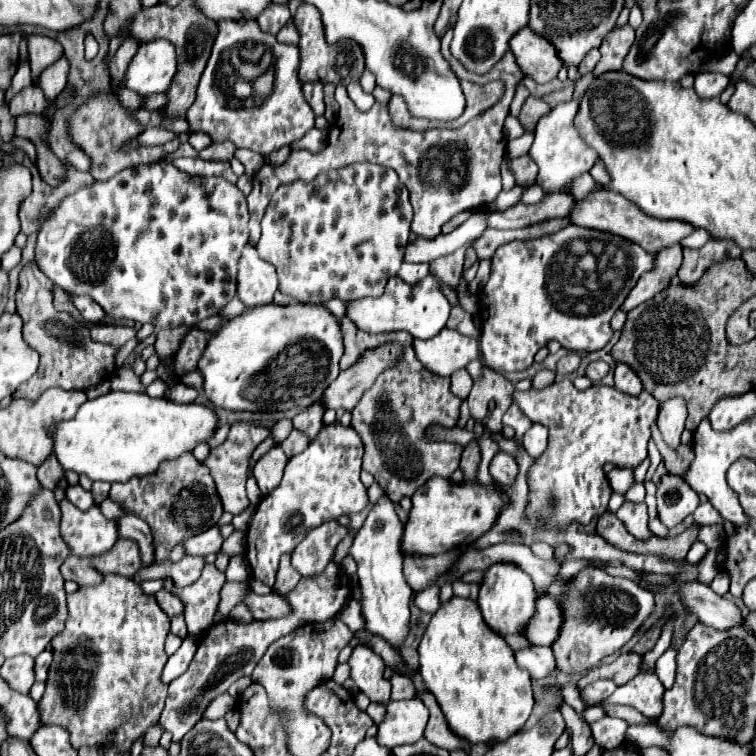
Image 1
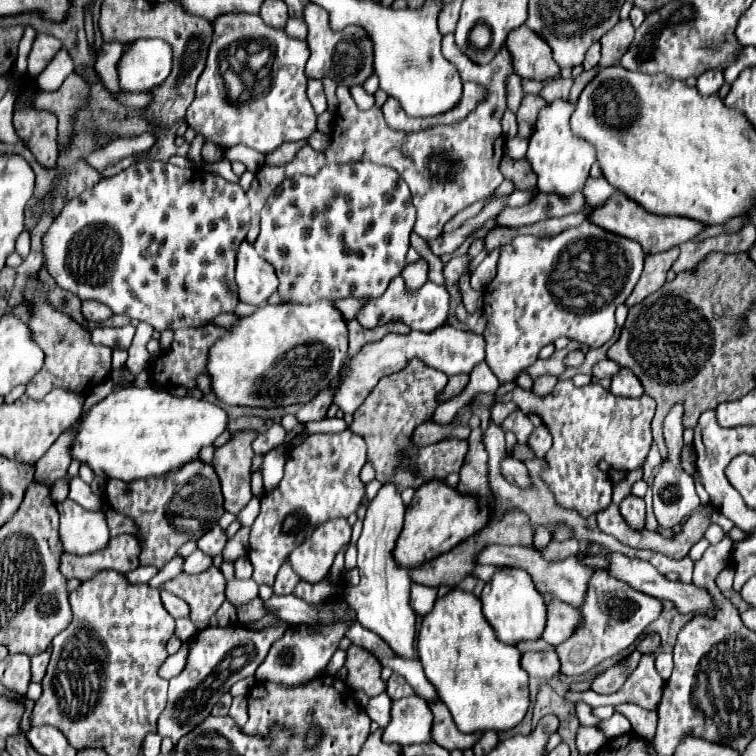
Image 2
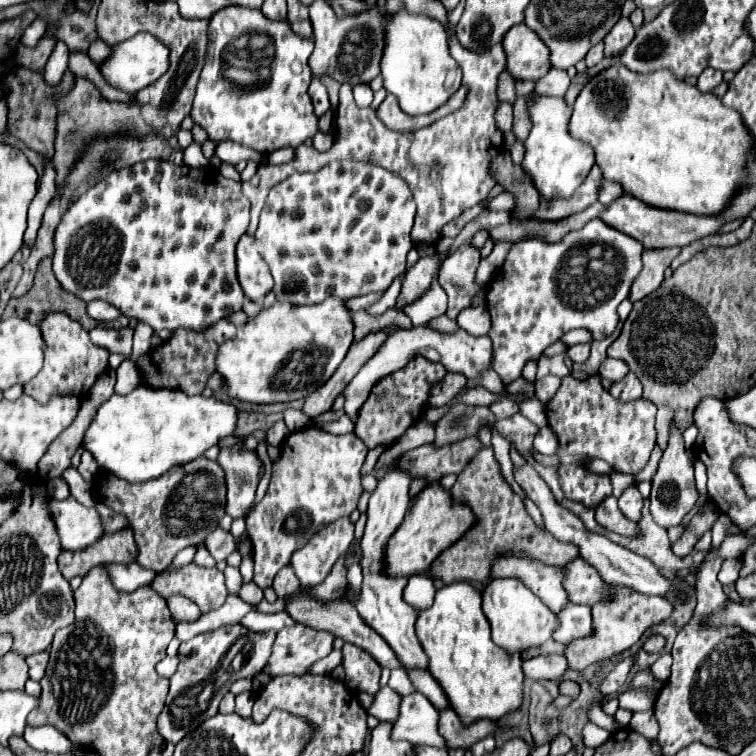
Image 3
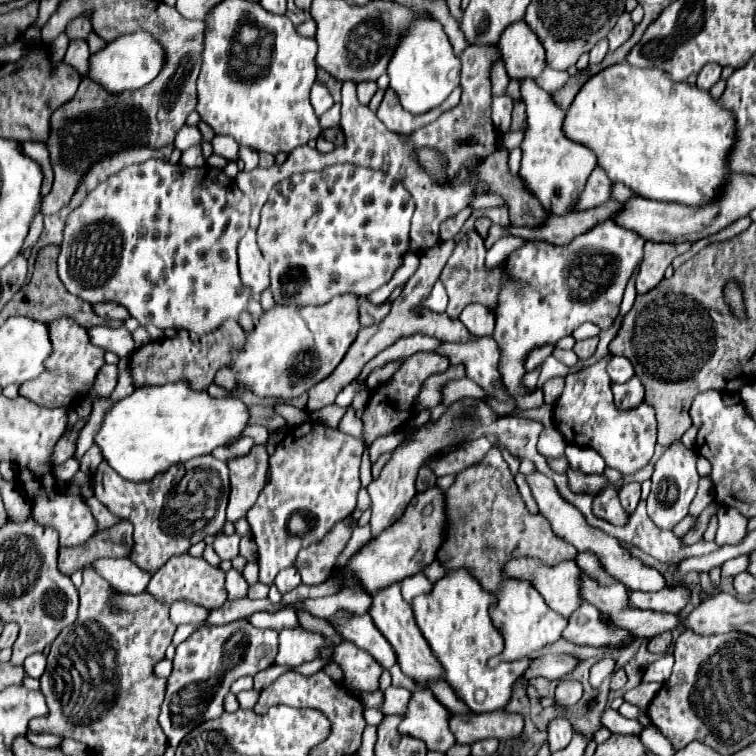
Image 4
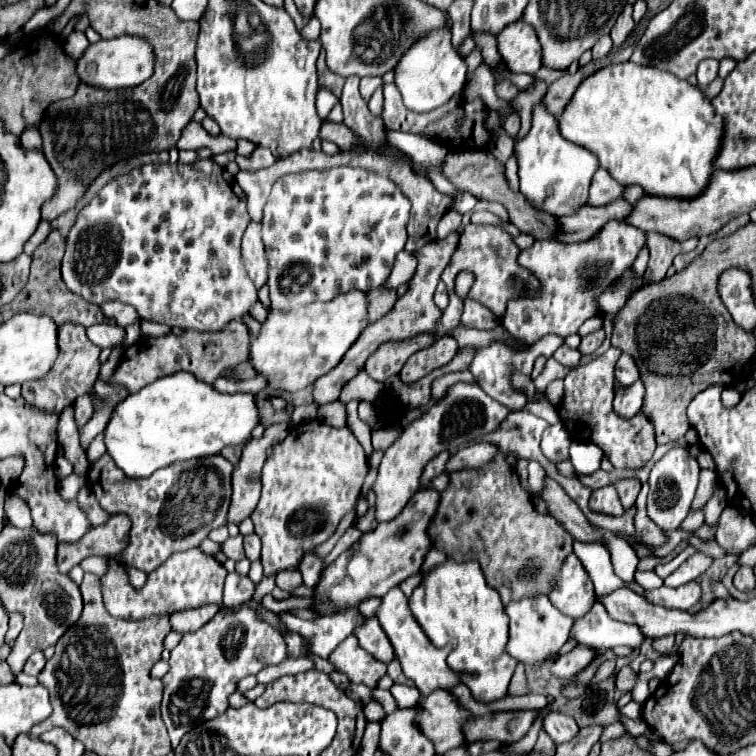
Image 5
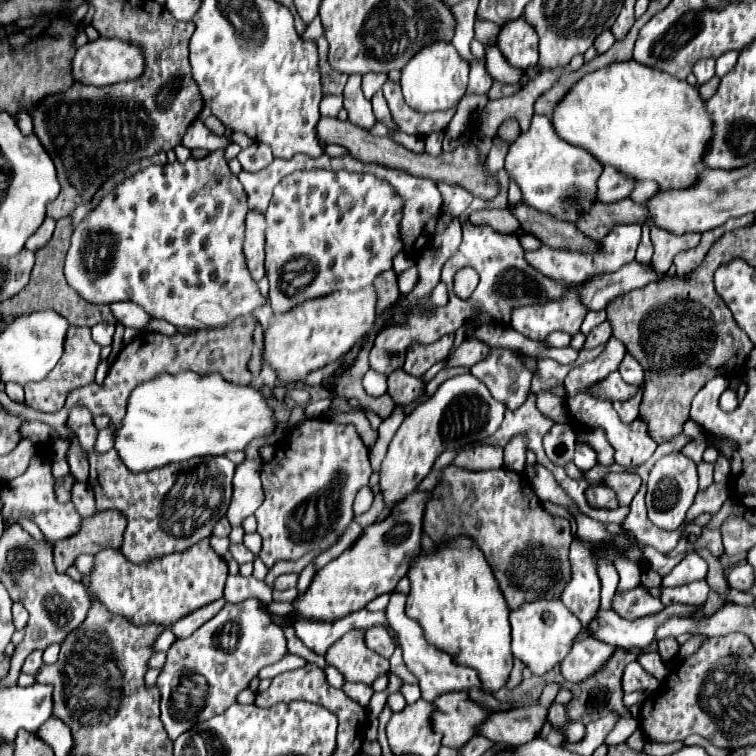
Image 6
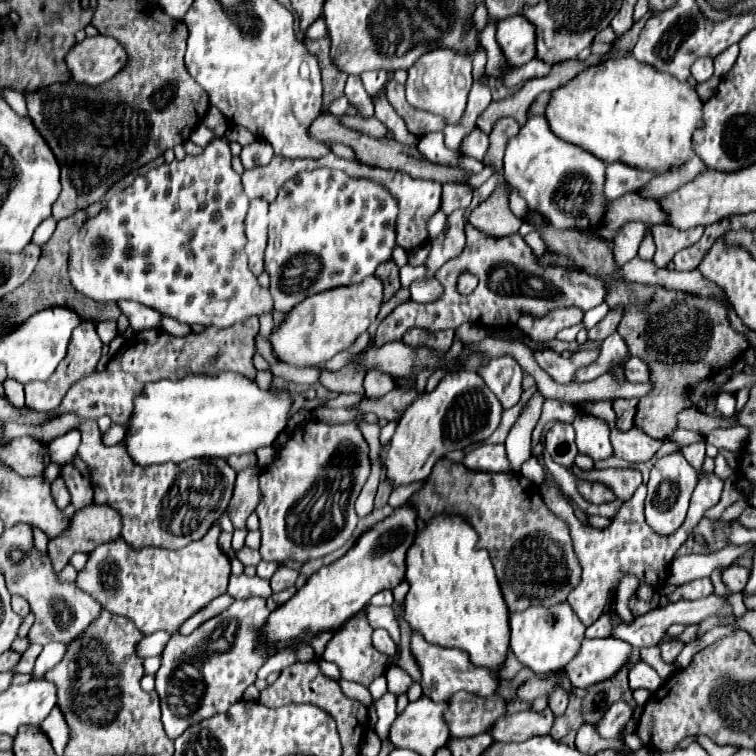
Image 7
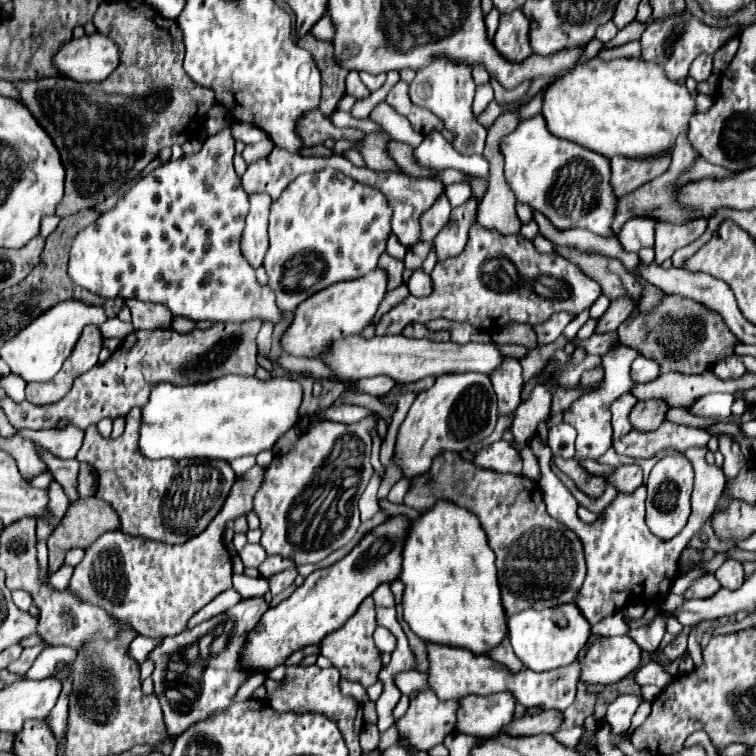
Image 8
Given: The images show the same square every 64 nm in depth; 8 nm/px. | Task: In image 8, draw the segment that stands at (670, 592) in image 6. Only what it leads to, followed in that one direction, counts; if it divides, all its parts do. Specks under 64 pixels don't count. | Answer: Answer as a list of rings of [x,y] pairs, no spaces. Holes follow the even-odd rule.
[[[706,574],[706,576],[702,576],[700,580],[696,580],[688,590],[686,590],[686,598],[690,600],[690,598],[710,598],[712,594],[716,594],[718,590],[720,590],[722,586],[720,586],[720,582],[716,580],[716,576],[714,574]]]

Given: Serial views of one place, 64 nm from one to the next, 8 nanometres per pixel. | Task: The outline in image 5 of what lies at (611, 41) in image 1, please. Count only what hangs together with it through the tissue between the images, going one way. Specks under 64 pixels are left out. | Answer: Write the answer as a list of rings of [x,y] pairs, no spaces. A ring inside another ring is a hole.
[[[626,4],[624,10],[622,10],[622,14],[618,16],[618,20],[616,20],[612,32],[610,32],[610,36],[612,36],[612,40],[614,40],[614,46],[622,44],[622,42],[628,38],[628,34],[632,32],[634,26],[636,26],[636,22],[632,20],[632,6]]]

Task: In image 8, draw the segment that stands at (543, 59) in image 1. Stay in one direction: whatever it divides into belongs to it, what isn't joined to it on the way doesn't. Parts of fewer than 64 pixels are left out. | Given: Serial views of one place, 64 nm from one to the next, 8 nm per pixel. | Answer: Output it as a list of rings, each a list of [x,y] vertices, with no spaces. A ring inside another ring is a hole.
[[[522,10],[502,14],[500,28],[492,38],[494,48],[510,62],[526,60],[532,54],[532,48],[528,44],[528,28],[530,22]]]

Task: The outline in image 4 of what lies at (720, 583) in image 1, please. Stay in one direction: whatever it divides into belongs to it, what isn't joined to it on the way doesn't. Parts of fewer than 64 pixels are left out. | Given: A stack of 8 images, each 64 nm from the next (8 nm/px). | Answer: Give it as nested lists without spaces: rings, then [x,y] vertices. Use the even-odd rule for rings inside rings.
[[[744,554],[737,558],[733,558],[724,562],[721,566],[721,576],[736,576],[740,572],[747,569],[749,565],[749,556],[750,554]]]

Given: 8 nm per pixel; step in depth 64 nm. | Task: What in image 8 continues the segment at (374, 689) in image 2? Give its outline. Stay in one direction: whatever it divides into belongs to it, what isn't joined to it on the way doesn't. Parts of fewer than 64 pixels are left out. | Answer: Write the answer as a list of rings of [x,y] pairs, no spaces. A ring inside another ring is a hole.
[[[368,596],[360,608],[356,610],[356,616],[352,616],[352,620],[348,620],[348,624],[344,624],[344,628],[330,632],[322,644],[320,644],[320,654],[326,656],[342,674],[342,678],[352,680],[352,682],[360,682],[364,688],[372,686],[378,680],[378,670],[382,668],[380,662],[380,650],[374,644],[374,630],[376,630],[376,608],[374,608],[374,600],[372,596]]]

